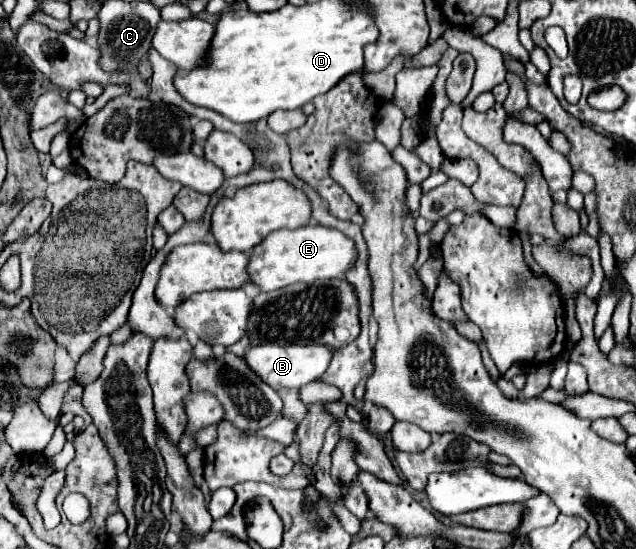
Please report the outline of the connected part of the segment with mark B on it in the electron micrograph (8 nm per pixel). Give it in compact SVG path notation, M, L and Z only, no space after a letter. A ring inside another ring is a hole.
M255 345L244 353L244 359L248 367L272 389L282 387L298 389L324 373L328 361L332 359L332 353L324 345Z

